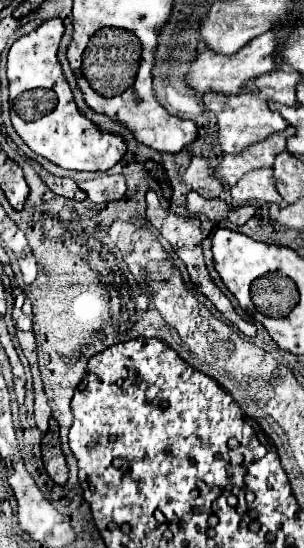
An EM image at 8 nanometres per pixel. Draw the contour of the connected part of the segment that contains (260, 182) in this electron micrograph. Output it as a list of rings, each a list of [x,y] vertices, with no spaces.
[[[256,169],[244,175],[232,189],[232,207],[246,205],[248,201],[264,201],[268,205],[276,203],[278,207],[286,207],[284,199],[276,191],[276,179],[270,169]]]

